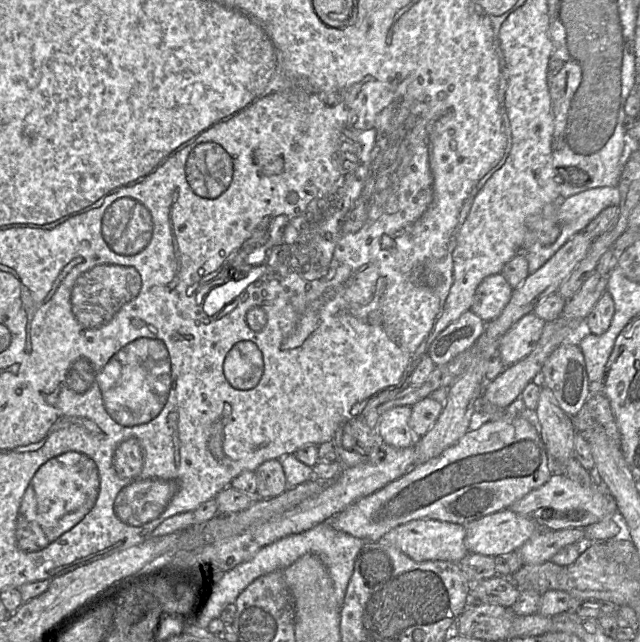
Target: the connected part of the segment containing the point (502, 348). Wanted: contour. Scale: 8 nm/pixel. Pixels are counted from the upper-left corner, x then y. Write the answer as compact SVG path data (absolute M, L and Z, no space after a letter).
M531 312L518 320L500 339L499 353L508 367L531 353L541 337L545 321Z

